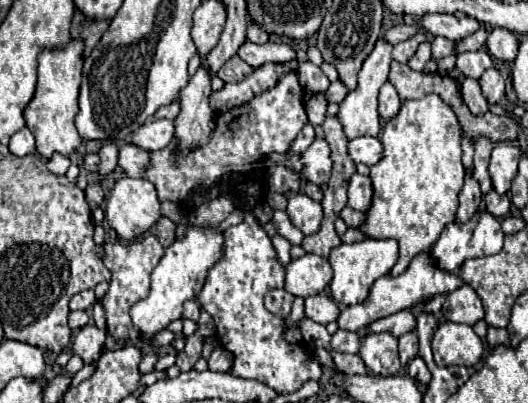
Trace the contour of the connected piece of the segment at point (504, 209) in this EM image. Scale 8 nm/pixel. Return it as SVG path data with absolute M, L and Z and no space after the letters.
M488 192L486 194L486 210L490 214L494 214L496 218L500 216L508 216L510 212L510 198L506 194L498 194L498 192Z

